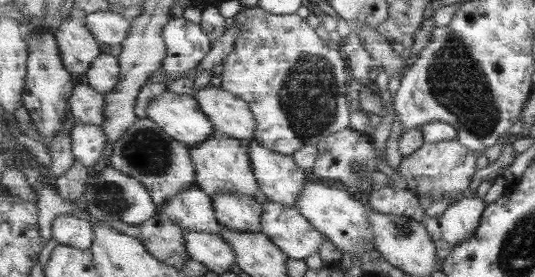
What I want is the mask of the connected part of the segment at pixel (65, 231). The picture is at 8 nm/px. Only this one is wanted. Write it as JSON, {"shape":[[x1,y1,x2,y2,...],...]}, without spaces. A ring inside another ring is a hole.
{"shape":[[63,215,55,221,54,238,60,244,91,252,95,237,96,230,90,220,79,216]]}

